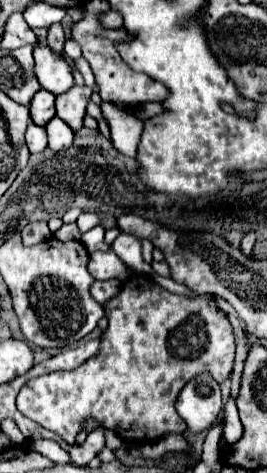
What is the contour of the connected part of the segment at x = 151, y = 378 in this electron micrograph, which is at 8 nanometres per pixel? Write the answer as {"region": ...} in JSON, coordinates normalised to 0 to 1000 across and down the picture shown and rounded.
{"region":[[[494,577],[449,607],[442,624],[390,641],[404,696],[375,712],[375,742],[315,763],[277,784],[202,784],[112,801],[67,831],[67,865],[150,894],[157,903],[217,915],[240,932],[277,937],[315,882],[360,882],[390,903],[427,915],[532,915],[532,920],[442,920],[449,928],[569,932],[629,915],[689,915],[697,894],[652,877],[652,848],[682,818],[757,793],[787,789],[816,810],[861,797],[876,767],[876,708],[854,674],[801,645],[794,628],[697,632],[607,611],[562,581]]]}

